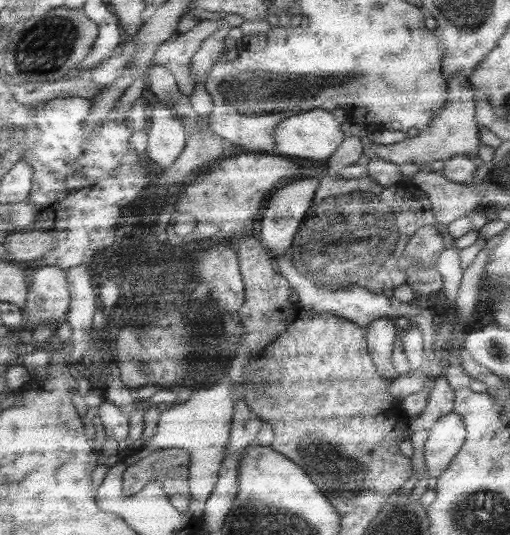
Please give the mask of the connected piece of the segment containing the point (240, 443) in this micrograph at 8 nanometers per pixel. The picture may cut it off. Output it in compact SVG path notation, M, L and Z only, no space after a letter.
M238 399L236 401L236 413L234 413L234 427L232 427L232 437L226 447L226 457L236 455L240 451L248 451L250 447L256 447L258 433L262 429L262 419L252 411L248 401Z

